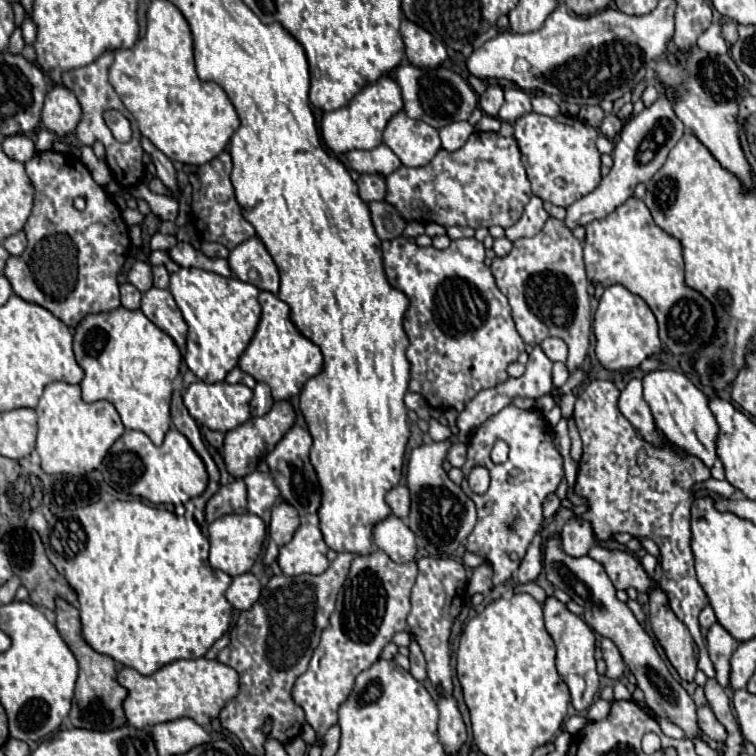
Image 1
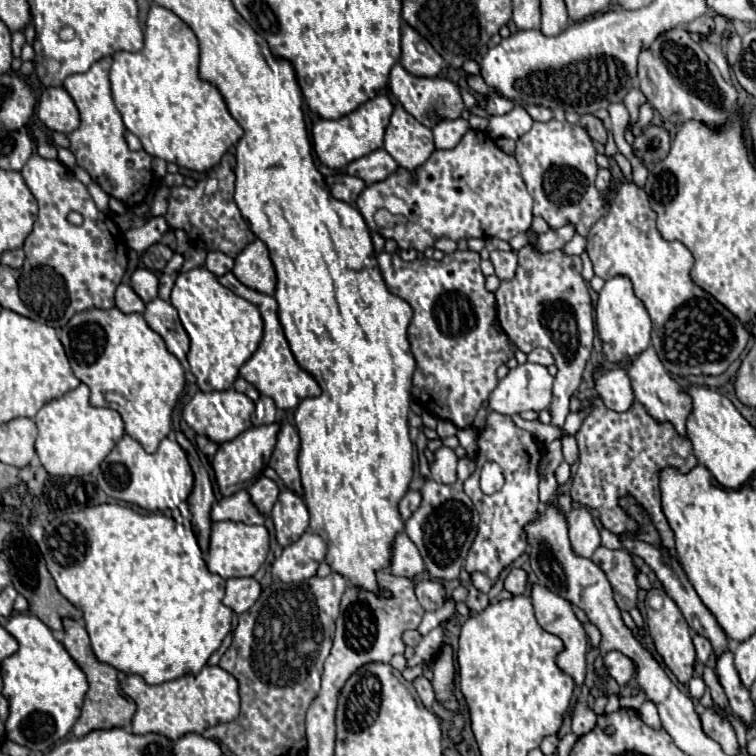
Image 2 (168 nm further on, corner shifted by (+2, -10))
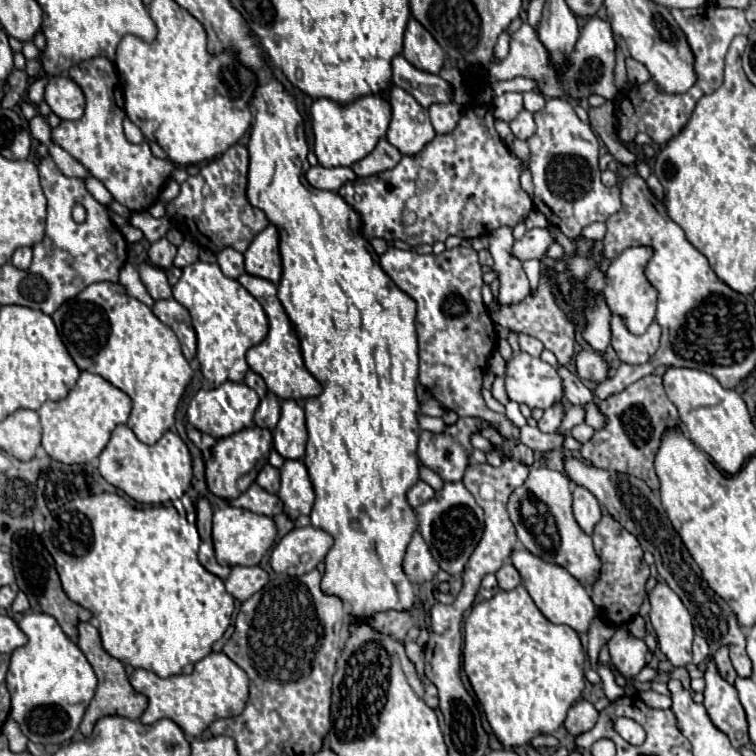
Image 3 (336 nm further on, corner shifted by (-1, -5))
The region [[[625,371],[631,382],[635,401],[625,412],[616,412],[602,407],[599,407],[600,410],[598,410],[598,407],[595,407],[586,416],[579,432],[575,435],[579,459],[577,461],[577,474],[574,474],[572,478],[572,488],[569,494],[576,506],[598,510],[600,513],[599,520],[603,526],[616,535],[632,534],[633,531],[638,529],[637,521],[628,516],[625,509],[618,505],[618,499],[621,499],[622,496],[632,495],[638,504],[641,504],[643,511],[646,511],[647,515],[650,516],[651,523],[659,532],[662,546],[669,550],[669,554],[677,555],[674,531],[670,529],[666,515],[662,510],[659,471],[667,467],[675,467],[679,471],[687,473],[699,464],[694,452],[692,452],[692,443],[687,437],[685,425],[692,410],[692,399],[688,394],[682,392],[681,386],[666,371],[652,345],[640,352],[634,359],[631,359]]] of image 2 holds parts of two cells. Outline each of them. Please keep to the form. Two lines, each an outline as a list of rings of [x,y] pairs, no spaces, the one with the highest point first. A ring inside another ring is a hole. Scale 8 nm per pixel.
[[[652,345],[648,346],[646,350],[640,352],[634,359],[631,359],[625,371],[634,391],[635,401],[645,406],[652,418],[658,420],[660,423],[670,421],[676,427],[678,434],[687,437],[685,424],[692,410],[692,399],[690,399],[688,394],[682,392],[681,386],[666,371],[654,347]]]
[[[638,401],[625,412],[595,407],[576,433],[579,449],[577,474],[572,478],[569,494],[576,506],[596,509],[600,513],[600,521],[616,535],[632,534],[637,531],[638,524],[633,517],[626,514],[618,505],[622,496],[632,495],[641,504],[643,511],[651,518],[662,540],[662,546],[669,554],[677,555],[674,531],[668,525],[661,505],[659,490],[659,471],[667,467],[678,468],[687,473],[699,464],[692,443],[688,437],[678,434],[670,421],[658,422],[648,414],[646,407]]]

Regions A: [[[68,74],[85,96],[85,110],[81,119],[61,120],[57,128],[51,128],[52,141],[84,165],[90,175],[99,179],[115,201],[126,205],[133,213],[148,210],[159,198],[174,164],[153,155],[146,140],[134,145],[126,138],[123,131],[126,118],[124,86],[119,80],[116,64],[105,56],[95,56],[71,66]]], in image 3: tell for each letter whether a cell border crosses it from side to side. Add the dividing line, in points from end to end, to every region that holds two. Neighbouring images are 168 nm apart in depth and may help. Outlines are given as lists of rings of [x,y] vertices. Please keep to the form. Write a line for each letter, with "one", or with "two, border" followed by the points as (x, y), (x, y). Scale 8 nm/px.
A: one

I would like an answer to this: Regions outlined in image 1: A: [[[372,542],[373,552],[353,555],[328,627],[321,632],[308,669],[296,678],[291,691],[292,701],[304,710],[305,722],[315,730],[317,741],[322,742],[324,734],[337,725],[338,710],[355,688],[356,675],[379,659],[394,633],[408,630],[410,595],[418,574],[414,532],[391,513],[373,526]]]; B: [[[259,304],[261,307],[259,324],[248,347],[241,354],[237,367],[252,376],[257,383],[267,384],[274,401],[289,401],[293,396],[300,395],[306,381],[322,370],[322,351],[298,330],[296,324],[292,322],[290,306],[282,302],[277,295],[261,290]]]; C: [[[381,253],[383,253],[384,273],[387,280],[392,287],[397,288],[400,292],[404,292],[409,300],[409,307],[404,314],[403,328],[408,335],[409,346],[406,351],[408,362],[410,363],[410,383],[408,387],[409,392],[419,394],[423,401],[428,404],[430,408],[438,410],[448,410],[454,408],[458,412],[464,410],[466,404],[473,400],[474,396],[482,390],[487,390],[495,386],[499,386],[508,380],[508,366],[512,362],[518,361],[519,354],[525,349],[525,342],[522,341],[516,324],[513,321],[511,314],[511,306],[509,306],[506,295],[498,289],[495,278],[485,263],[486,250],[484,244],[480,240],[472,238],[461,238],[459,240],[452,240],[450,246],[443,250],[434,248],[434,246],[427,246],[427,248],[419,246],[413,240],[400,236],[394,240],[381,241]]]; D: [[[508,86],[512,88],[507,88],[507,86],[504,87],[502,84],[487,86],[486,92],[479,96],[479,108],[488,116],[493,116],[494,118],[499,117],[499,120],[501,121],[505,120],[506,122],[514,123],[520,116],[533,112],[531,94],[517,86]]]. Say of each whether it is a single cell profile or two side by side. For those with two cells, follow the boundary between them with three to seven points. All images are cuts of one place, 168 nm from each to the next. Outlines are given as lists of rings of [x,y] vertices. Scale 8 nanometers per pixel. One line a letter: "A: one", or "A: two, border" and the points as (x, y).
A: two, border (374, 548), (382, 549), (394, 561), (400, 563), (412, 559), (415, 560)
B: one
C: one
D: two, border (504, 87), (502, 89), (503, 101), (499, 107), (498, 116)

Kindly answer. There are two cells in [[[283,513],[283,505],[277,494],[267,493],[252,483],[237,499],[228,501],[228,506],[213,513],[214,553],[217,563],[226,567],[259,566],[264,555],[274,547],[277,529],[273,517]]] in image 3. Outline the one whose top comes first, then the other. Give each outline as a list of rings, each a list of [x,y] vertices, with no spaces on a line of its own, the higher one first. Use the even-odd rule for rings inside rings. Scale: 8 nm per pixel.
[[[252,483],[244,493],[241,493],[237,499],[228,501],[228,506],[246,509],[257,515],[265,515],[265,517],[275,517],[279,513],[283,513],[283,505],[277,494],[267,493],[262,487],[256,483]]]
[[[226,506],[213,513],[213,533],[214,553],[217,563],[226,567],[259,566],[264,555],[269,554],[274,547],[277,529],[272,517],[257,515],[246,509]]]

